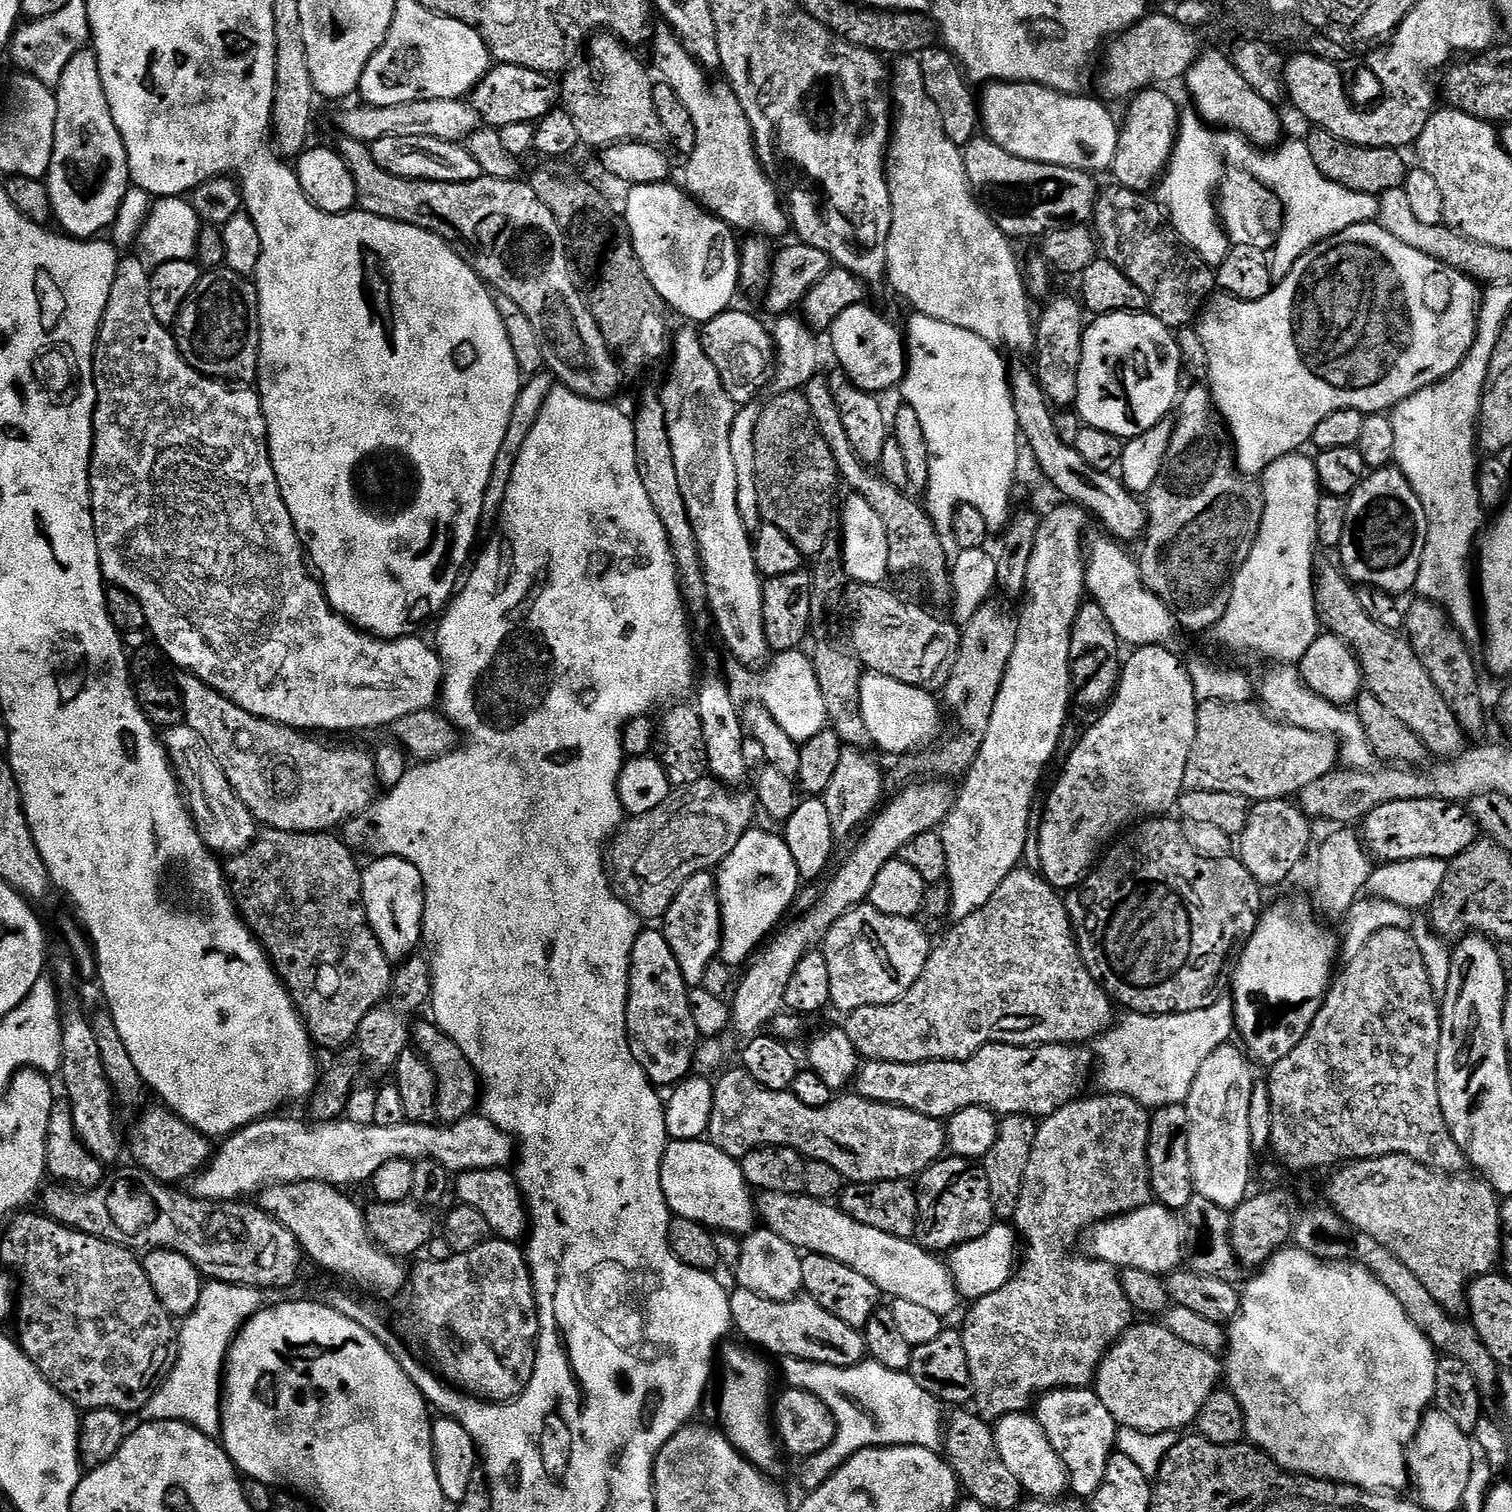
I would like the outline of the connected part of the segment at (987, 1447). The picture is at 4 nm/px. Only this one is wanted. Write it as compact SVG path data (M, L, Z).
M966 1412L958 1413L950 1422L948 1432L946 1434L946 1458L952 1467L953 1472L957 1476L957 1481L961 1487L966 1488L966 1493L971 1499L976 1500L985 1508L996 1506L1004 1510L1012 1511L1021 1503L1023 1488L1020 1485L1020 1480L1006 1466L1004 1460L1001 1459L1000 1453L996 1451L993 1440L993 1427L980 1415L974 1412L970 1414Z

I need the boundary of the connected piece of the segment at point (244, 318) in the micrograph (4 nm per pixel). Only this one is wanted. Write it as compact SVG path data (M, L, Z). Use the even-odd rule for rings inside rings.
M219 266L213 272L205 271L196 283L195 290L180 307L179 320L179 343L186 352L188 347L187 355L197 369L207 370L213 377L228 382L252 382L257 379L260 321L256 318L255 291L245 277L225 266Z

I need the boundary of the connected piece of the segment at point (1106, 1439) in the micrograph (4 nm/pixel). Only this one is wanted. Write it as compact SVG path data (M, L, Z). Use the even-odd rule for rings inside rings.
M1055 1388L1052 1392L1045 1392L1035 1401L1034 1415L1044 1428L1046 1438L1052 1443L1052 1449L1060 1456L1064 1464L1064 1471L1068 1473L1067 1487L1073 1488L1078 1495L1090 1498L1098 1490L1102 1478L1106 1474L1108 1460L1112 1456L1116 1444L1116 1419L1106 1410L1106 1406L1096 1397L1095 1391L1088 1388Z

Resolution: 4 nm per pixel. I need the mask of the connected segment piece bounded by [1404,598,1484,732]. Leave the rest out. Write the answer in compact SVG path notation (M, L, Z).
M1423 598L1416 599L1417 601L1405 611L1405 625L1404 630L1406 638L1410 642L1418 660L1423 664L1427 670L1428 677L1430 677L1433 686L1437 688L1438 692L1442 694L1446 704L1456 712L1457 722L1459 722L1463 731L1470 732L1481 726L1484 720L1484 706L1476 694L1478 686L1474 680L1476 674L1472 664L1472 658L1468 654L1468 650L1462 640L1461 634L1454 630L1453 626L1448 622L1447 611L1440 607L1433 601L1425 600Z

